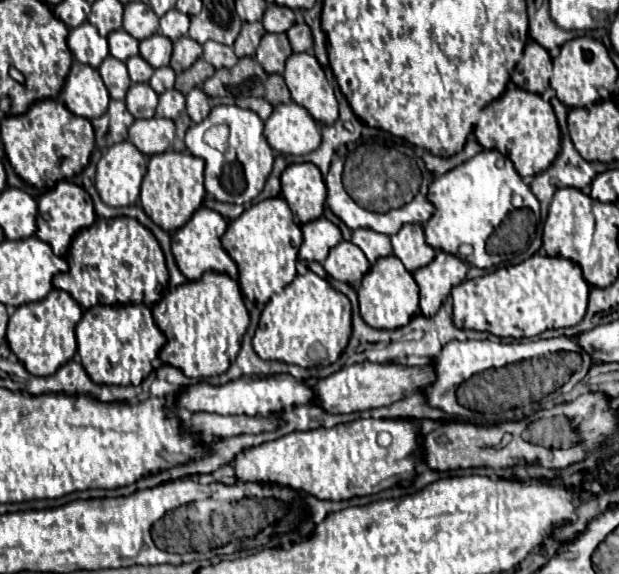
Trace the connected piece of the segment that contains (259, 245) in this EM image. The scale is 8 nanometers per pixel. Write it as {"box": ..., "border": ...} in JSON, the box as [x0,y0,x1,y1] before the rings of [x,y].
{"box":[222,197,302,305],"border":[[[274,197],[252,205],[238,219],[230,221],[222,235],[222,245],[238,265],[238,283],[244,297],[264,305],[296,277],[296,257],[302,245],[302,231],[296,225],[286,199]]]}

